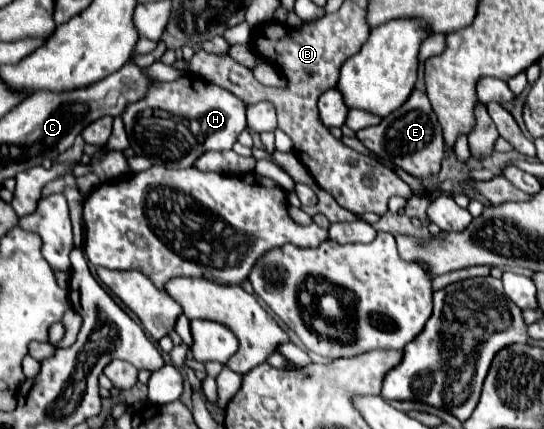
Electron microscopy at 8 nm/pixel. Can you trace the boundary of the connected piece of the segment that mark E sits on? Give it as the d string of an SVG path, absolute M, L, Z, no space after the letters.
M413 90L409 100L397 108L393 114L381 120L381 124L363 128L357 132L357 138L373 152L379 152L381 156L385 152L399 152L399 168L407 174L425 180L441 170L443 160L443 128L431 108L431 102L425 92Z

